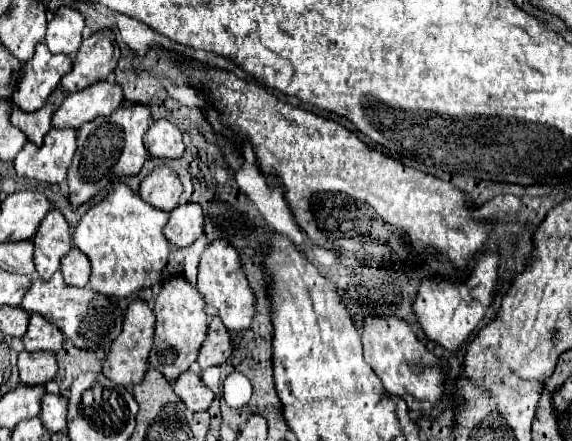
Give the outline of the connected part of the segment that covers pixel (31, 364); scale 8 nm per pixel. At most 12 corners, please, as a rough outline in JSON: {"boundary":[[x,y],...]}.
{"boundary":[[22,350],[20,380],[46,384],[58,372],[52,352]]}

